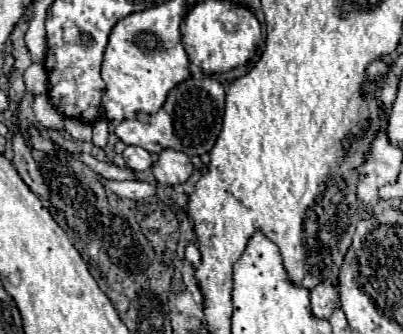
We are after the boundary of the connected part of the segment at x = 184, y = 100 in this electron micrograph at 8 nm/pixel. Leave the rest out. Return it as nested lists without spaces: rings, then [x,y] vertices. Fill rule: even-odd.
[[[203,76],[201,80],[189,78],[175,86],[163,108],[157,114],[137,114],[135,120],[123,120],[115,134],[125,144],[135,144],[151,154],[159,154],[167,148],[185,152],[187,156],[201,156],[205,152],[211,152],[223,122],[223,108],[225,108],[225,86],[217,82],[213,76]]]

